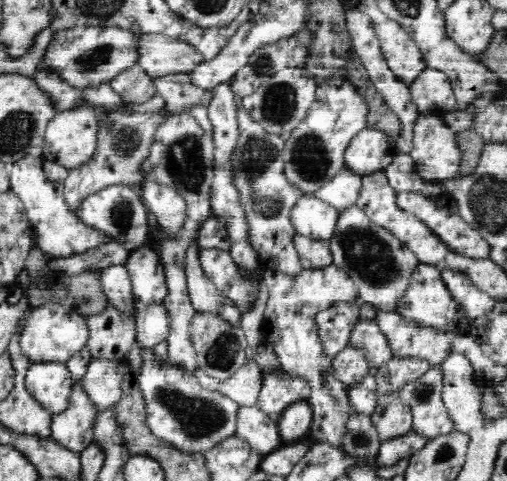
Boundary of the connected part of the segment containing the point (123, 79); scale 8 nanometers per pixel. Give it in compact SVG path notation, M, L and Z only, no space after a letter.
M138 63L111 80L110 88L127 103L144 104L144 102L150 102L158 94L153 78Z

